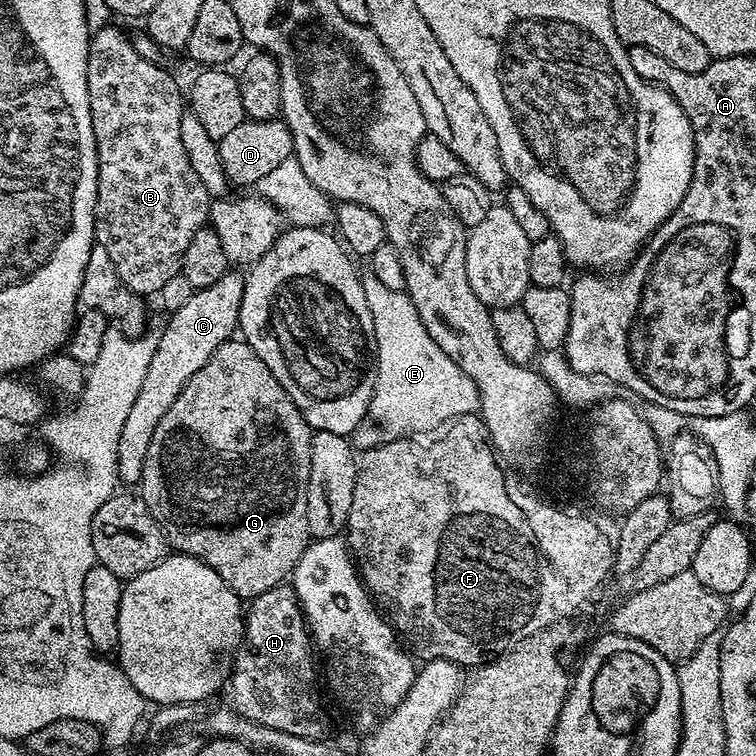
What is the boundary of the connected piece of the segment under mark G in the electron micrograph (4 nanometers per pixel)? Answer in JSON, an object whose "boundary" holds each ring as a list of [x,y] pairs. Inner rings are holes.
{"boundary":[[[233,338],[225,342],[212,355],[210,362],[206,362],[204,369],[196,374],[182,390],[182,394],[176,399],[175,416],[176,440],[172,436],[165,438],[164,445],[160,448],[160,461],[153,468],[151,465],[142,477],[142,485],[144,484],[142,499],[148,504],[150,514],[154,514],[154,518],[163,526],[169,545],[177,553],[193,556],[195,560],[209,564],[241,598],[255,598],[261,596],[266,590],[281,587],[291,577],[296,564],[310,543],[306,506],[308,505],[313,429],[308,427],[308,422],[304,419],[300,407],[292,401],[288,389],[270,370],[270,366],[252,349],[252,345],[243,338]]]}

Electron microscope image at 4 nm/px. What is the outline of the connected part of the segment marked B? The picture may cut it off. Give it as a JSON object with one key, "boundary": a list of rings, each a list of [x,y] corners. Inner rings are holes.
{"boundary":[[[105,26],[95,33],[91,37],[90,43],[88,45],[88,93],[90,94],[90,110],[92,111],[92,125],[94,126],[94,138],[96,139],[96,157],[100,166],[98,168],[98,190],[96,191],[96,205],[98,211],[98,244],[99,247],[102,247],[106,250],[106,254],[110,254],[110,258],[114,266],[116,267],[116,272],[120,275],[120,281],[123,284],[123,287],[129,292],[135,292],[137,296],[141,298],[148,298],[148,295],[151,292],[156,292],[156,294],[163,293],[166,282],[170,282],[170,278],[181,275],[182,265],[184,263],[184,255],[186,250],[190,246],[190,242],[194,238],[194,234],[198,234],[198,230],[202,227],[205,227],[210,220],[210,197],[206,186],[202,182],[202,178],[198,178],[198,174],[194,170],[194,166],[190,162],[188,157],[188,151],[186,146],[182,146],[182,118],[186,111],[186,100],[180,97],[180,88],[176,85],[176,80],[171,76],[170,73],[164,69],[164,66],[161,66],[159,63],[152,63],[147,61],[146,58],[142,58],[141,54],[138,54],[138,51],[132,45],[129,33],[126,31],[123,32],[120,28],[112,28],[113,26]]]}

